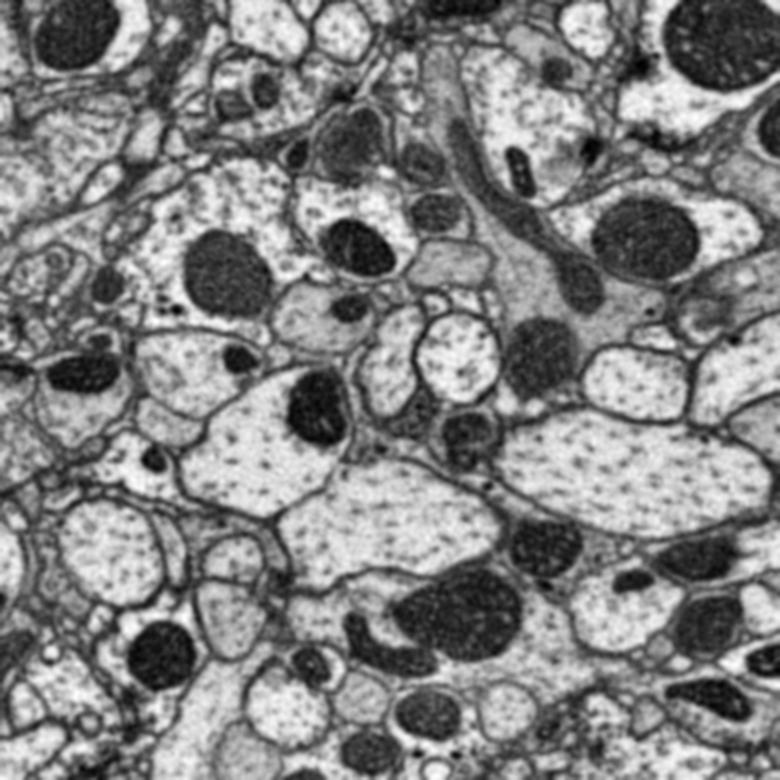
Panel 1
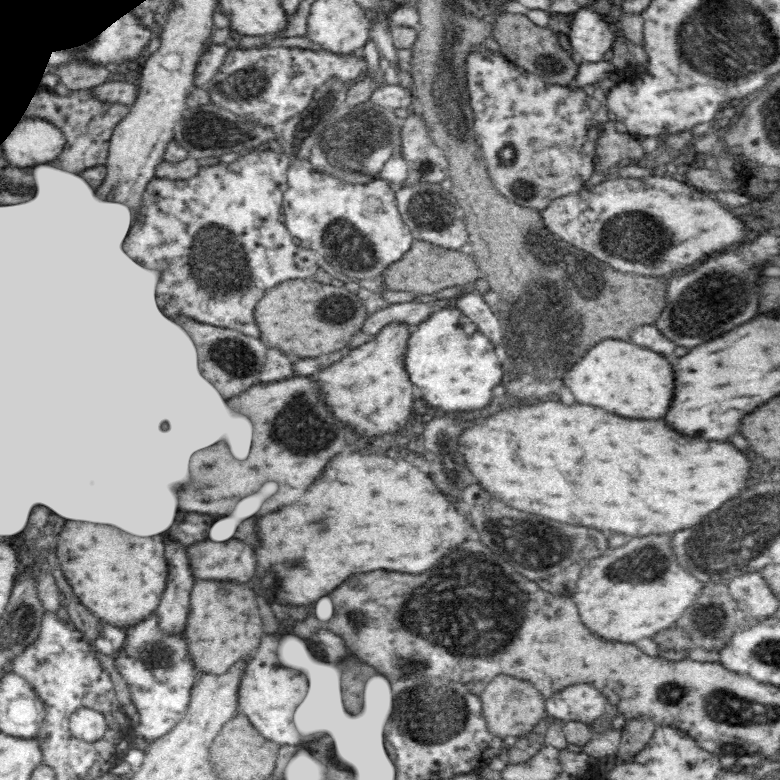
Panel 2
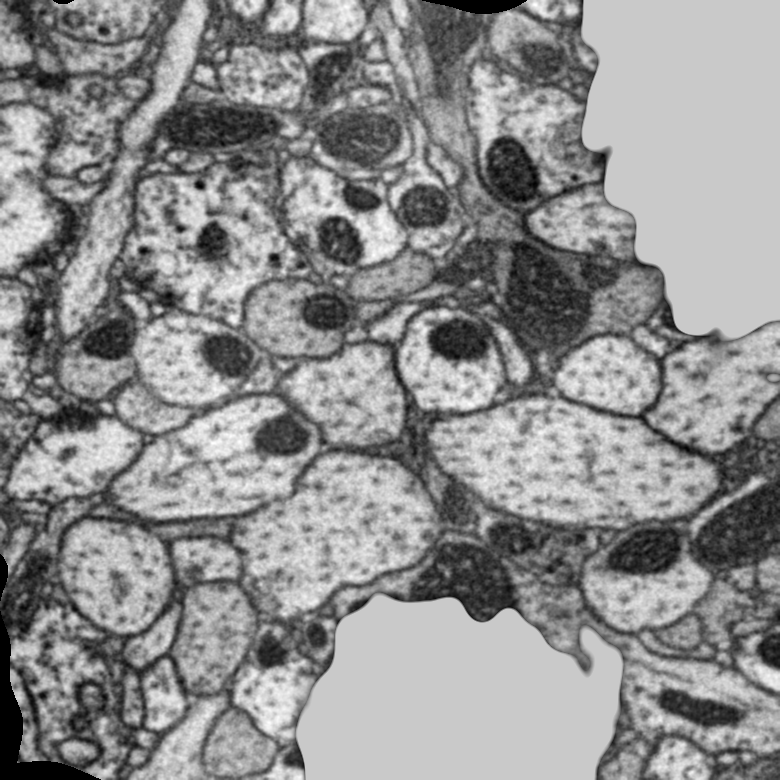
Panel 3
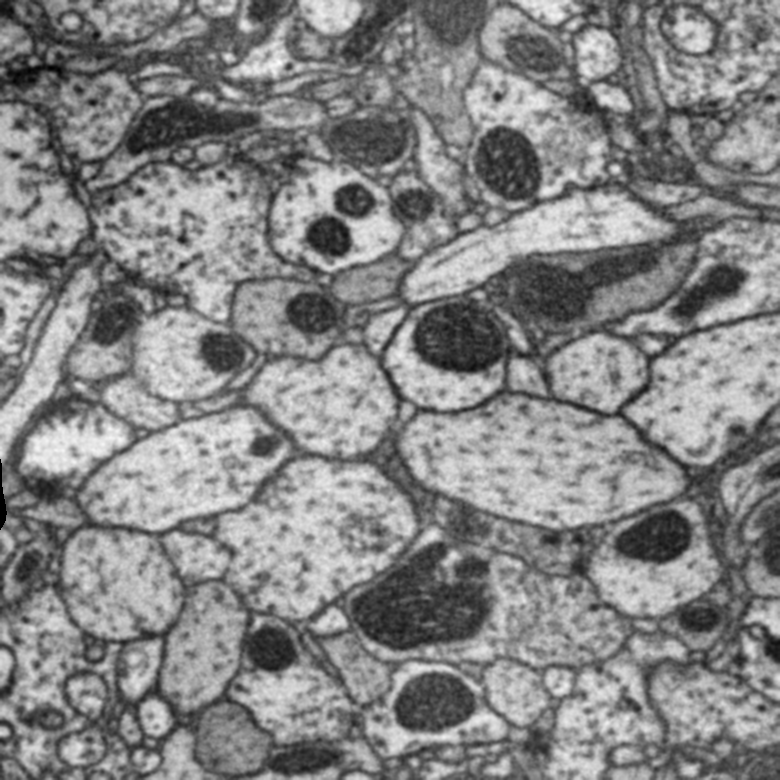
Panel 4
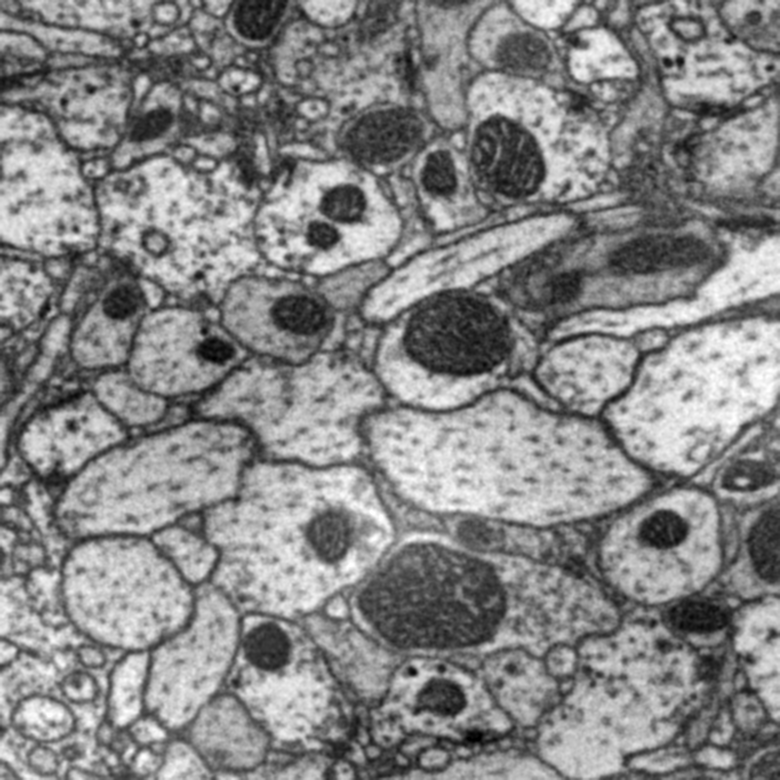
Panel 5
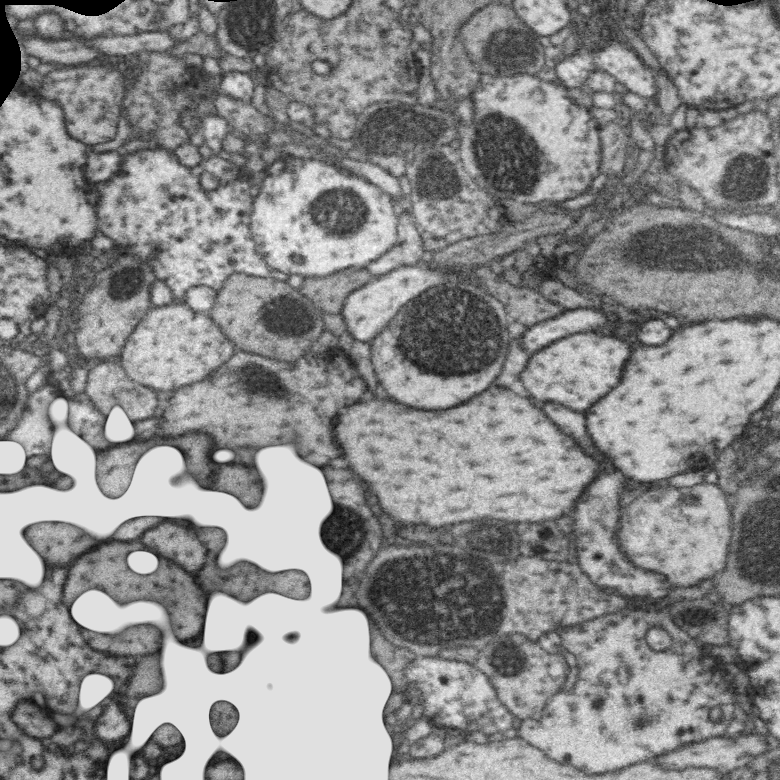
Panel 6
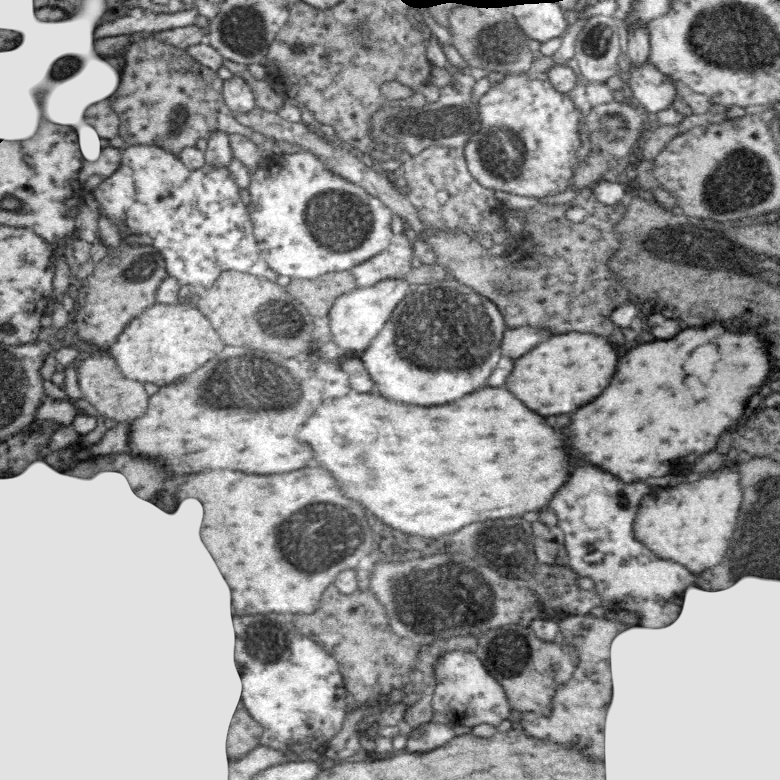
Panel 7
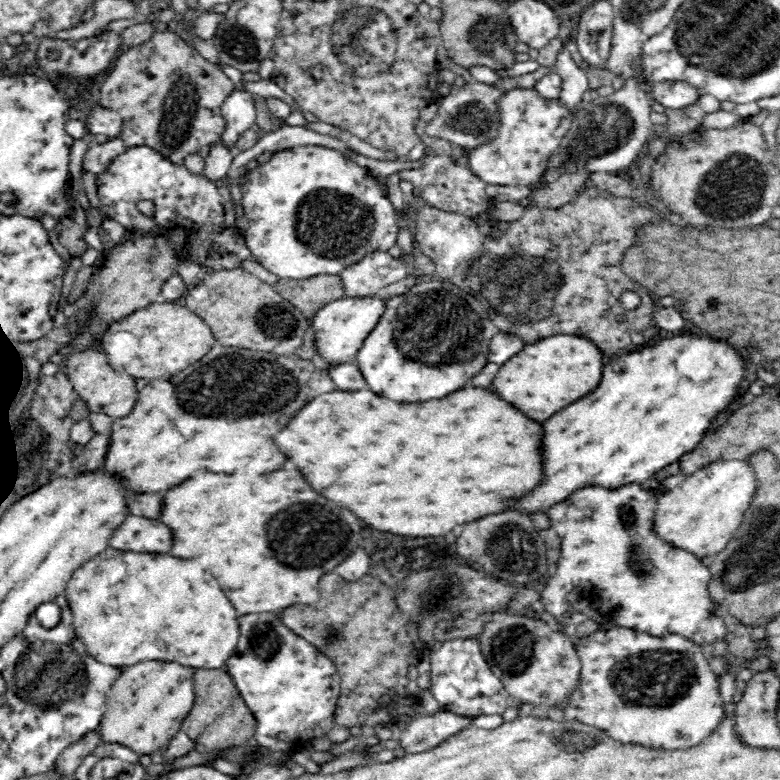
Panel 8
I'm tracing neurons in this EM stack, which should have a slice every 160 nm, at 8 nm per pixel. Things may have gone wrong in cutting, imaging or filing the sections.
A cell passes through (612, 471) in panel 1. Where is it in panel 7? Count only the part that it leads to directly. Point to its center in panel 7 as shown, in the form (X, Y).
(430, 472)

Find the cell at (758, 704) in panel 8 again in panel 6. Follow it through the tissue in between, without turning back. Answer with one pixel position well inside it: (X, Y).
(724, 754)

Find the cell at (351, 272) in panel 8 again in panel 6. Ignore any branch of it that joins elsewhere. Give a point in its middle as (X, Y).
(410, 248)

